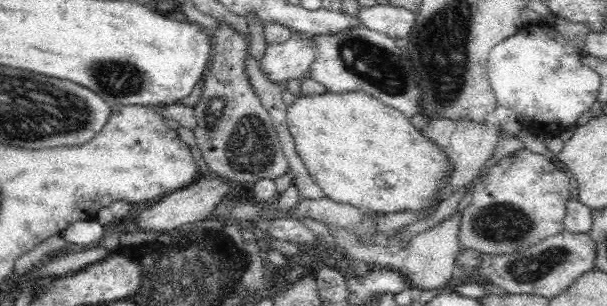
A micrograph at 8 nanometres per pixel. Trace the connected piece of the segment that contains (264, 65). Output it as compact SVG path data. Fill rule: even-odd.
M291 37L283 44L269 44L258 58L259 68L271 82L278 85L291 78L303 77L308 66L316 59L316 48L315 41L309 41L307 37Z

